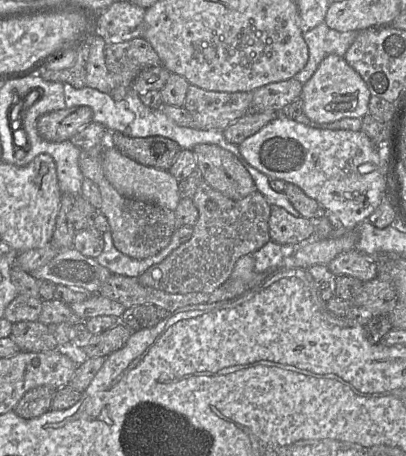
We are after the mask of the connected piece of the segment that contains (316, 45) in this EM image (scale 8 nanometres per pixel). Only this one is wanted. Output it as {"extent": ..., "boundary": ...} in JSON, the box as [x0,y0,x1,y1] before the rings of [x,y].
{"extent":[294,22,359,84],"boundary":[[[325,22],[303,33],[308,47],[308,61],[294,79],[304,84],[310,80],[319,64],[328,55],[344,57],[358,34],[359,31],[339,32],[329,28]]]}

